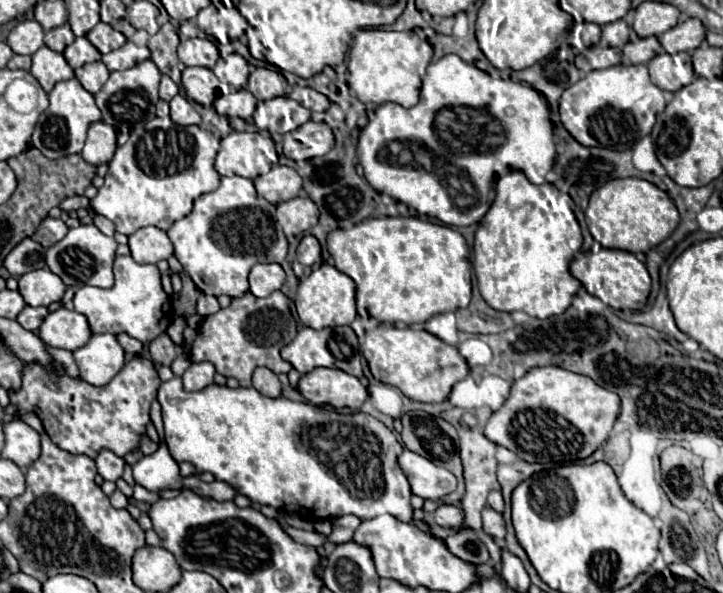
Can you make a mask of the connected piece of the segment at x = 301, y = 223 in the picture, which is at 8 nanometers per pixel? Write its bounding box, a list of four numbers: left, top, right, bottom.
[275,197,318,241]

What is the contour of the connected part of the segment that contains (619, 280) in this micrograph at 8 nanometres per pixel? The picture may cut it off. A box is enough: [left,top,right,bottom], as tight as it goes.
[570,249,650,311]

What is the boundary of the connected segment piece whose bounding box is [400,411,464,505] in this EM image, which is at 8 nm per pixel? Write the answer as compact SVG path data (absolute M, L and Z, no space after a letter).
M424 411L404 413L400 417L400 421L402 421L402 443L404 443L406 449L430 459L432 463L436 463L440 467L446 467L448 471L452 471L456 475L458 489L452 491L450 495L444 495L440 501L450 503L450 505L458 503L460 497L464 495L464 479L462 479L462 463L460 463L460 453L458 453L458 433L456 433L456 429L448 421L444 421L440 417L432 417Z

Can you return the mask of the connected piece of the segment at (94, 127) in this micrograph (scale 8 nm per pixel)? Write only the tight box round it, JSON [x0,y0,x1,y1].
[82,121,116,165]

